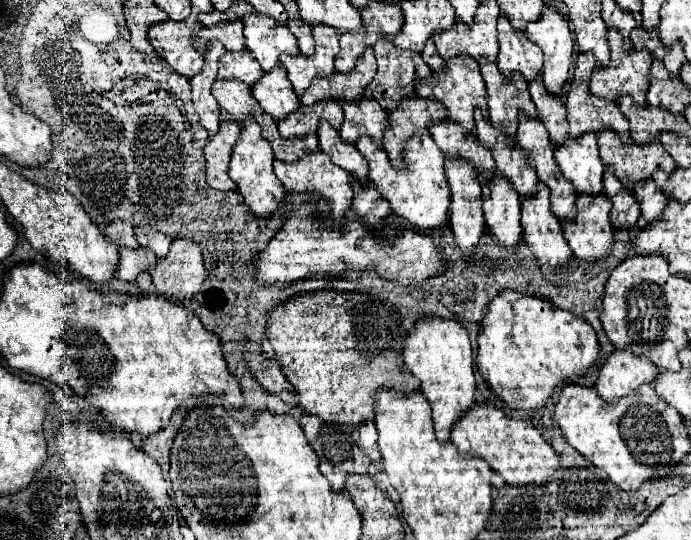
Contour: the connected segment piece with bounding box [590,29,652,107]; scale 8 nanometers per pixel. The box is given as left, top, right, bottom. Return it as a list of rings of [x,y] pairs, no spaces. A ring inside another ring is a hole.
[[[616,29],[608,31],[608,41],[610,41],[610,51],[612,51],[612,59],[608,67],[600,67],[592,73],[590,79],[590,91],[600,97],[600,99],[608,99],[608,101],[620,101],[620,97],[632,97],[632,101],[636,101],[636,105],[644,107],[646,105],[646,93],[648,93],[648,85],[650,85],[650,65],[652,65],[652,55],[642,49],[642,51],[624,51],[622,49],[622,35],[616,33]]]

